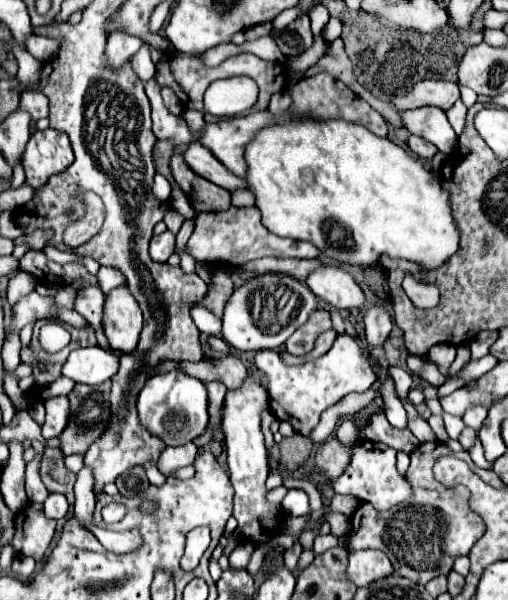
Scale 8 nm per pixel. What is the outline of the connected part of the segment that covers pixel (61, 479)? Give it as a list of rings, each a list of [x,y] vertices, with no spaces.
[[[50,446],[44,448],[40,476],[42,476],[42,482],[46,484],[48,492],[60,492],[68,498],[70,506],[74,504],[76,474],[72,474],[64,468],[64,454],[58,448],[50,448]]]

